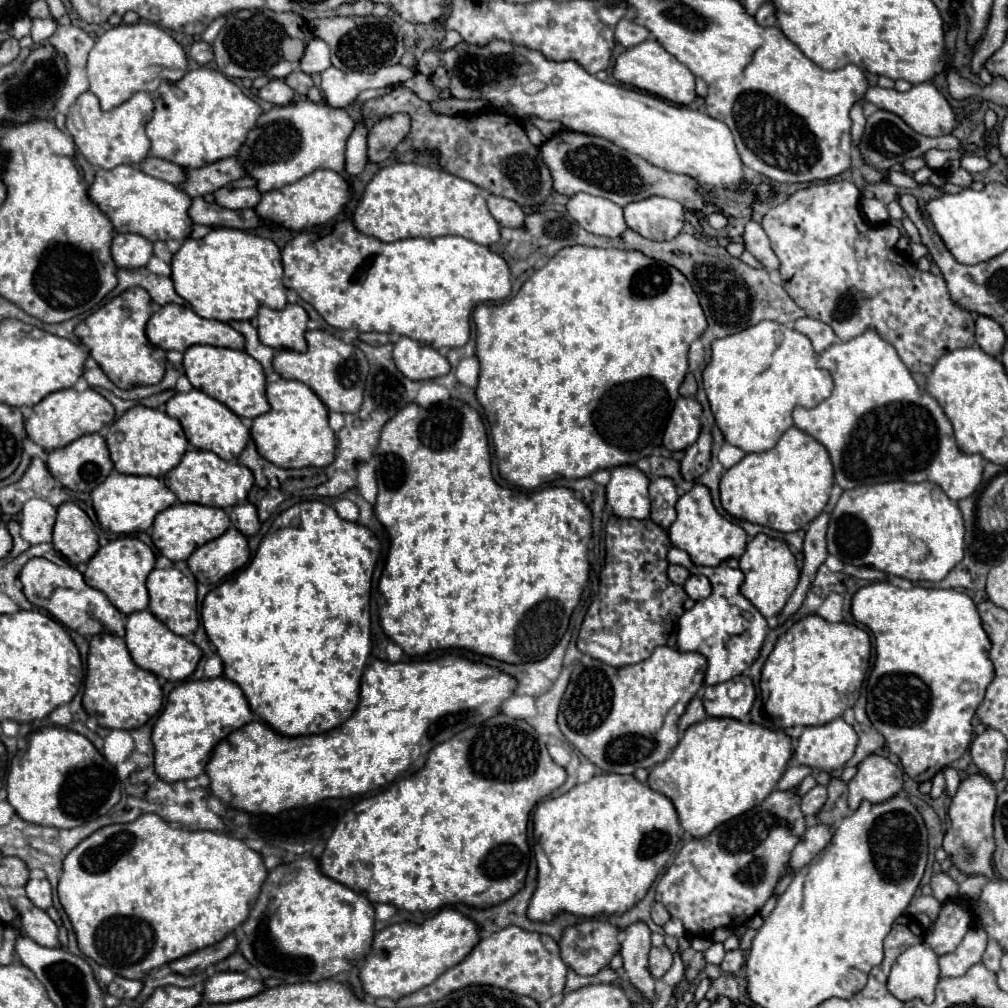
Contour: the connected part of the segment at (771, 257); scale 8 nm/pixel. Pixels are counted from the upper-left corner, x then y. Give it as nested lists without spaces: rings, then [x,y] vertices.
[[[749,222],[745,226],[745,232],[743,232],[743,242],[745,242],[745,248],[765,266],[765,270],[779,270],[779,258],[775,256],[775,252],[771,250],[771,244],[769,244],[769,238],[765,234],[765,230],[761,228],[759,222]]]

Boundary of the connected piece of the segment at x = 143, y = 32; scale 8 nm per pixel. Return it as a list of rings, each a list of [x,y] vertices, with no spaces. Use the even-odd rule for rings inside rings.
[[[119,24],[103,32],[87,60],[87,76],[91,92],[99,98],[103,110],[111,110],[127,102],[135,92],[155,92],[161,82],[177,82],[187,72],[185,50],[171,34],[155,24]]]

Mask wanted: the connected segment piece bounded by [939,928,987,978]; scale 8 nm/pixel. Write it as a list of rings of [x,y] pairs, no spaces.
[[[971,928],[955,952],[939,958],[941,978],[963,976],[973,964],[981,962],[981,956],[985,952],[985,944],[987,944],[985,930],[983,928]]]

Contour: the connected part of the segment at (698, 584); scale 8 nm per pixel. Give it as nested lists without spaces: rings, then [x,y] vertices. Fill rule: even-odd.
[[[691,574],[683,588],[691,600],[705,600],[711,594],[711,584],[703,574]]]

